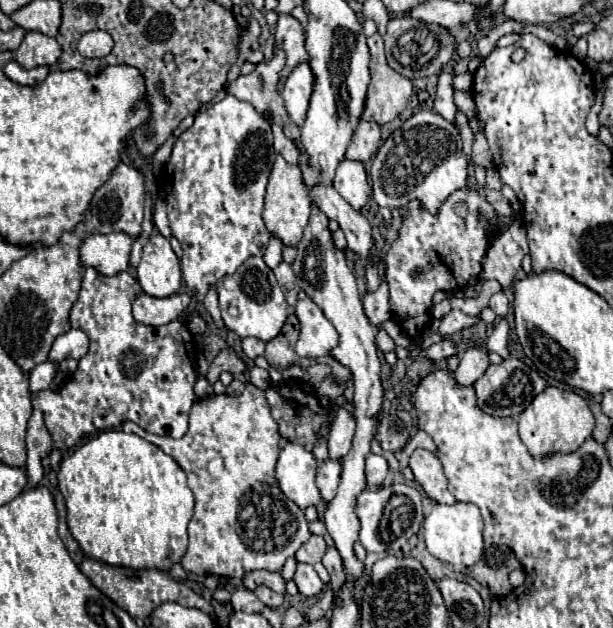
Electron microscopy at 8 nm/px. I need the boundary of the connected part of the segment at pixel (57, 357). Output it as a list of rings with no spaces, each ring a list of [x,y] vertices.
[[[70,329],[64,335],[56,337],[50,350],[48,359],[54,363],[60,363],[66,357],[80,359],[88,351],[88,337],[80,329]]]

